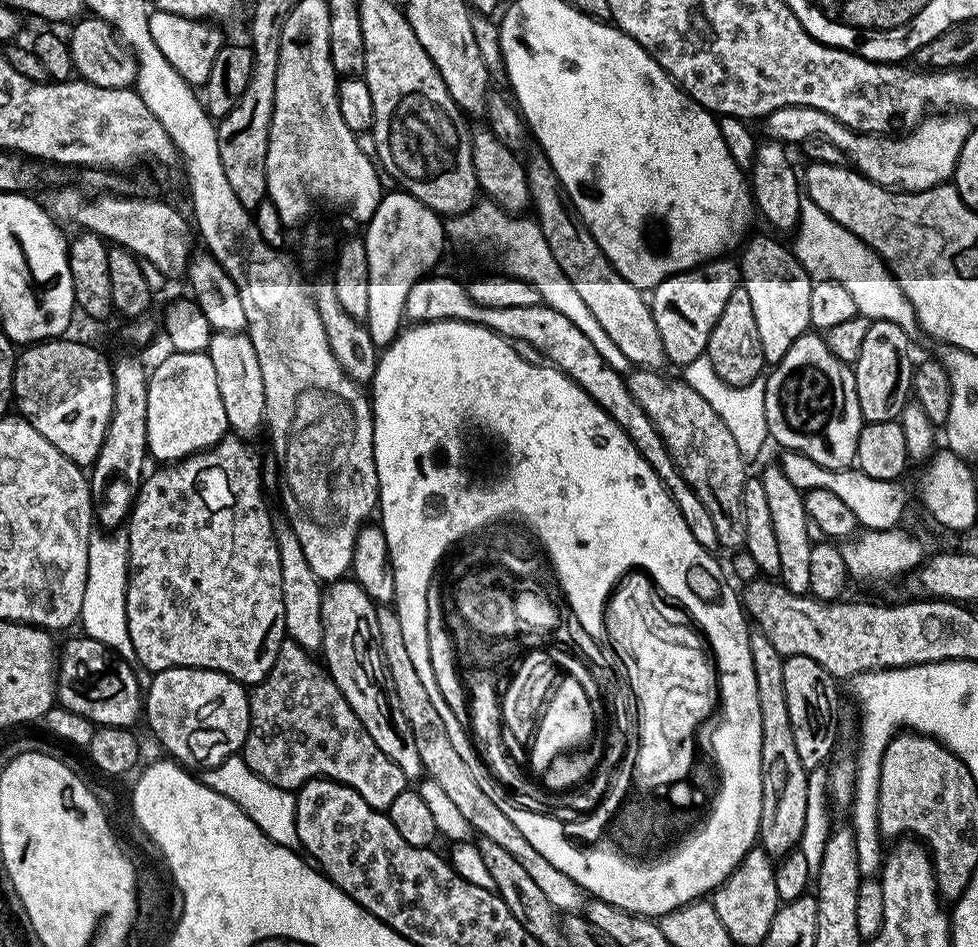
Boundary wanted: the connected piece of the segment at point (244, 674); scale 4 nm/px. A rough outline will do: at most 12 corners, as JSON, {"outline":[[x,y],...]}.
{"outline":[[235,434],[140,485],[141,669],[255,686],[286,638],[261,457]]}

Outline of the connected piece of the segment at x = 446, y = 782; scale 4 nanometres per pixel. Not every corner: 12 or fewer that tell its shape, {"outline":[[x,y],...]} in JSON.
{"outline":[[377,611],[386,675],[424,776],[473,833],[518,858],[557,913],[586,904],[486,798],[414,671],[395,611]]}

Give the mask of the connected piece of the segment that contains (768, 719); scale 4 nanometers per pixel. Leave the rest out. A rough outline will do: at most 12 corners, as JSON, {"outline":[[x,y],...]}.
{"outline":[[759,630],[759,847],[783,858],[806,830],[809,769],[786,706],[785,657]]}

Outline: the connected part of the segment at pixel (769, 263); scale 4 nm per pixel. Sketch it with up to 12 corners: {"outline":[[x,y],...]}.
{"outline":[[754,236],[738,256],[764,363],[809,331],[814,281],[791,247]]}

